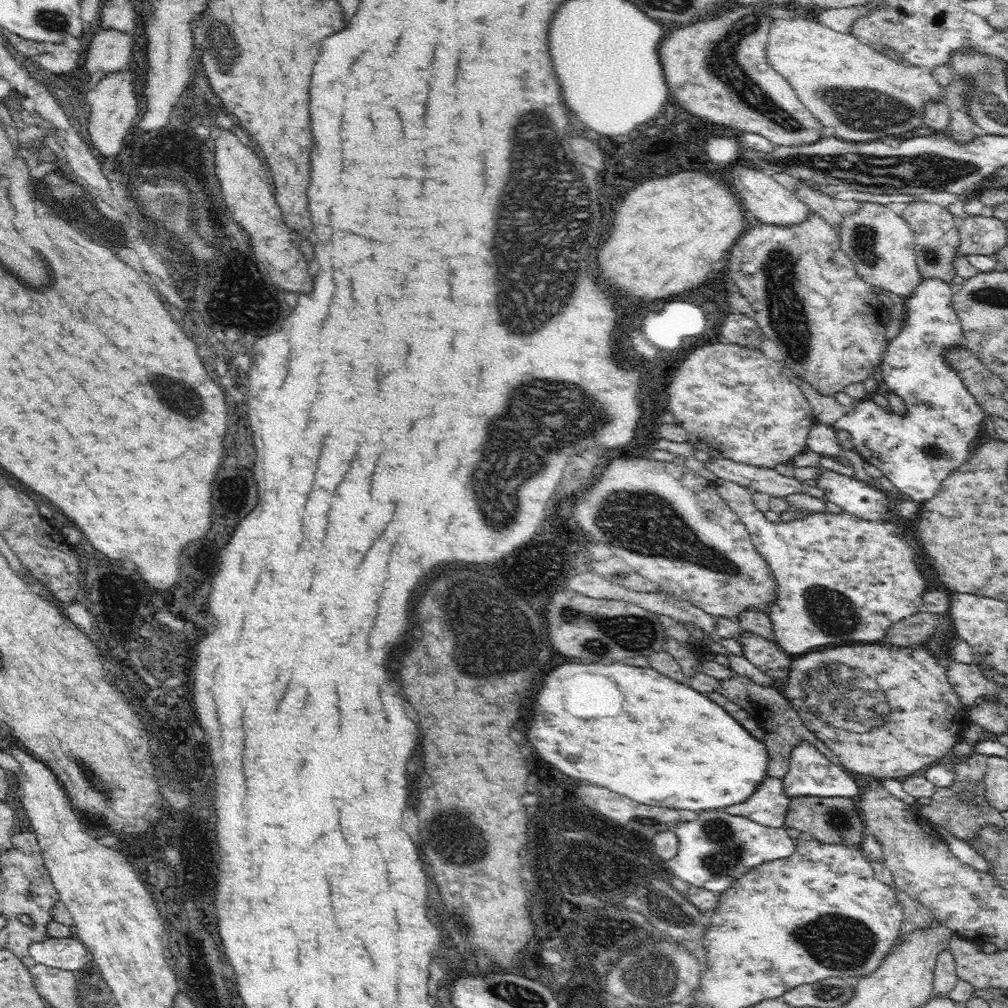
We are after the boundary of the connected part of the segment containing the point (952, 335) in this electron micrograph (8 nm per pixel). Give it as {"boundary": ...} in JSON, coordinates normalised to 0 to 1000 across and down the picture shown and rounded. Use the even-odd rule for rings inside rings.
{"boundary":[[[919,276],[913,283],[910,283],[909,288],[905,290],[904,293],[900,294],[898,297],[898,310],[900,312],[897,316],[896,327],[891,329],[891,333],[882,341],[877,349],[877,354],[875,355],[876,359],[876,382],[877,387],[883,387],[895,395],[899,404],[899,409],[897,411],[889,411],[884,406],[881,407],[867,397],[863,395],[857,395],[852,397],[849,402],[844,406],[844,409],[837,413],[831,420],[825,421],[830,425],[835,425],[835,427],[840,427],[844,430],[846,439],[848,440],[847,445],[863,460],[866,460],[875,466],[875,470],[882,474],[893,487],[901,492],[902,495],[909,498],[919,498],[923,494],[929,492],[929,488],[933,484],[933,480],[940,474],[940,471],[948,466],[951,462],[954,462],[961,454],[964,452],[966,445],[970,442],[971,439],[976,438],[979,434],[976,427],[976,418],[979,414],[979,411],[976,409],[975,405],[972,403],[972,400],[966,395],[966,392],[962,391],[962,388],[957,384],[955,377],[946,369],[938,359],[936,351],[942,345],[952,342],[955,339],[955,327],[953,326],[953,319],[950,315],[950,313],[946,310],[946,307],[943,303],[943,296],[946,292],[944,284],[940,280],[936,280],[933,276]]]}

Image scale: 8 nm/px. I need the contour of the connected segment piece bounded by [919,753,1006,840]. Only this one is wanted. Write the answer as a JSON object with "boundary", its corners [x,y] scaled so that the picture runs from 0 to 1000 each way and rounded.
{"boundary":[[[967,748],[956,756],[949,758],[949,775],[942,782],[929,782],[929,788],[924,793],[924,798],[913,802],[913,808],[921,814],[940,825],[948,828],[951,832],[962,833],[978,816],[986,816],[990,820],[998,819],[994,806],[984,801],[978,794],[975,781],[975,772],[978,766],[979,752]]]}

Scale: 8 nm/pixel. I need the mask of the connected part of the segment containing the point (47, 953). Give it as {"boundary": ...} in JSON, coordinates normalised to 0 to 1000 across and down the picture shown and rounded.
{"boundary":[[[46,930],[29,938],[30,948],[43,957],[67,962],[76,966],[84,962],[87,955],[87,941],[75,930]]]}

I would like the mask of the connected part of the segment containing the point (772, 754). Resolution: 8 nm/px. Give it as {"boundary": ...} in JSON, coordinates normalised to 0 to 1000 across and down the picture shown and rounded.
{"boundary":[[[728,670],[720,675],[712,677],[714,683],[710,686],[712,688],[719,690],[724,696],[731,698],[734,702],[743,706],[758,723],[758,739],[762,740],[762,770],[777,774],[780,768],[784,766],[784,759],[787,745],[797,737],[802,737],[810,742],[819,753],[831,759],[835,764],[839,764],[833,755],[833,752],[826,748],[802,724],[797,714],[792,710],[791,706],[786,702],[782,693],[774,686],[773,681],[757,681],[742,671]]]}

